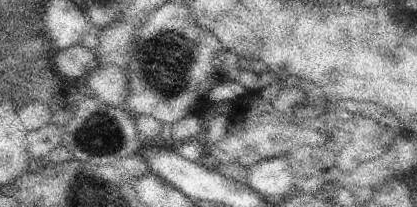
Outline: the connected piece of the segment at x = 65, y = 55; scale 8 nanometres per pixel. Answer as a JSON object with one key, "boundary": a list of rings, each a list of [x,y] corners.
{"boundary":[[[79,44],[54,54],[55,69],[64,79],[83,81],[95,67],[99,66],[97,53]]]}

